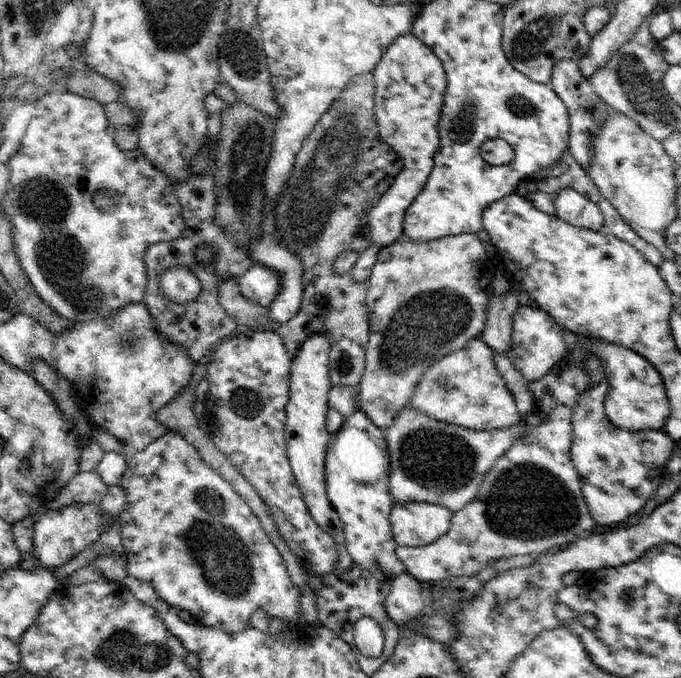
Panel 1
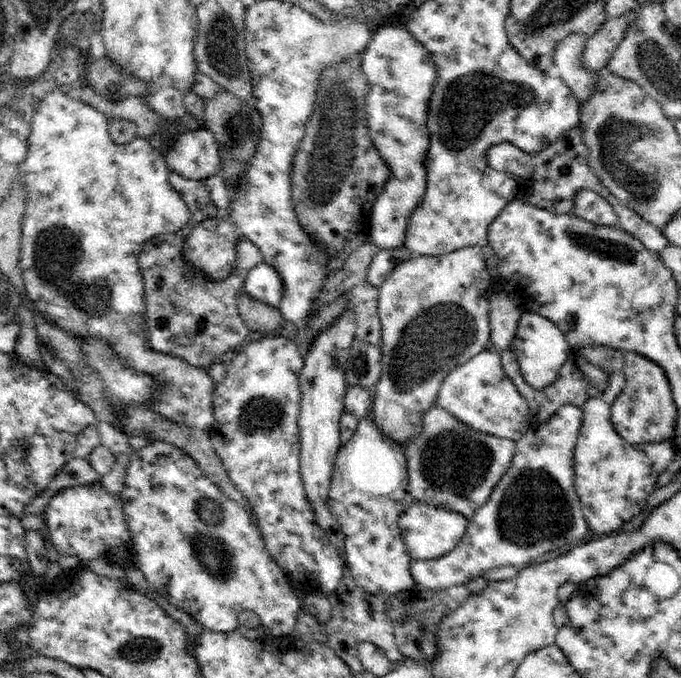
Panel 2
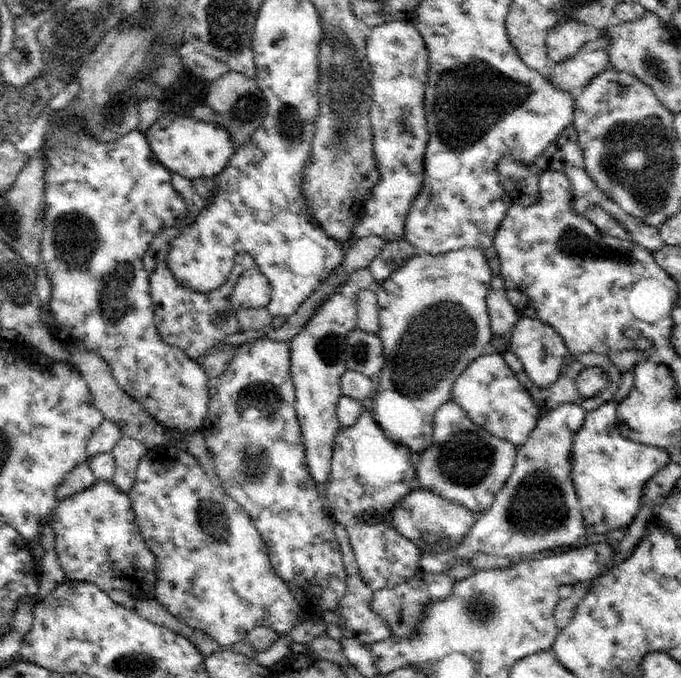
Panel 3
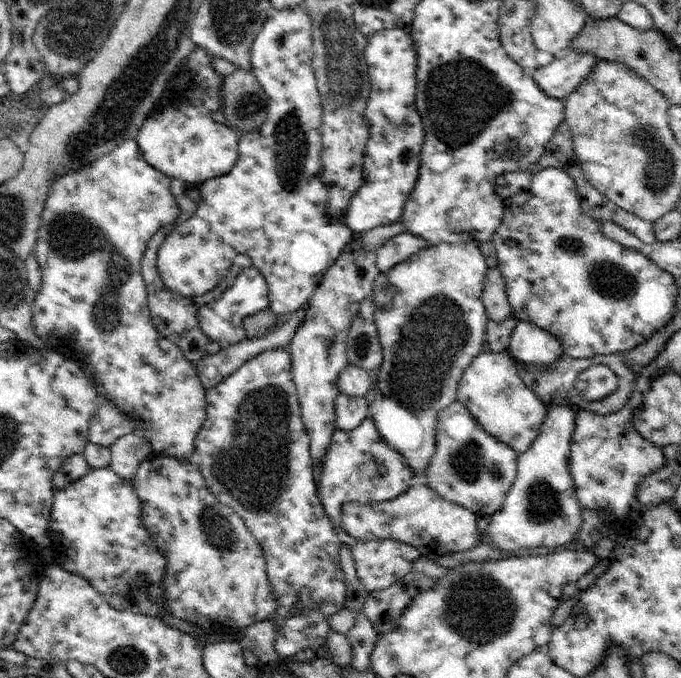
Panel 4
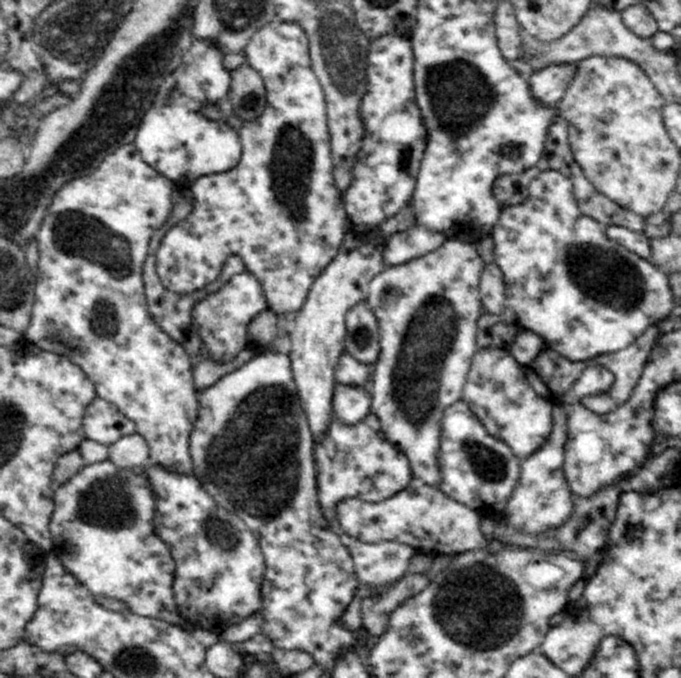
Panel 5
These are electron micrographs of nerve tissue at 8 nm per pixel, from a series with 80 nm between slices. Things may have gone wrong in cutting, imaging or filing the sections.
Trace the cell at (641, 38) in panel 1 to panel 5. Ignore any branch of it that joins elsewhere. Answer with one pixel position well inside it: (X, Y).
(602, 33)

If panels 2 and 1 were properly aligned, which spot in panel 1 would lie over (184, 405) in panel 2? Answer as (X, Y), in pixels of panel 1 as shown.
(181, 398)

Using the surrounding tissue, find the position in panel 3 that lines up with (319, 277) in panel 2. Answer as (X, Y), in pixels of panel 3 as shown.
(312, 277)

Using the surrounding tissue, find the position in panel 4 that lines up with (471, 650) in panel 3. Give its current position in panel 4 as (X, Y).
(470, 650)

